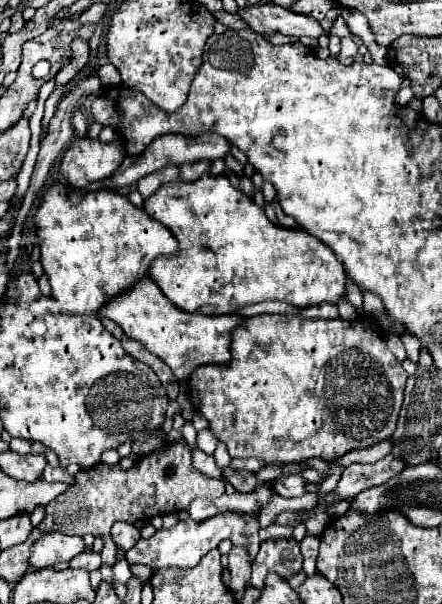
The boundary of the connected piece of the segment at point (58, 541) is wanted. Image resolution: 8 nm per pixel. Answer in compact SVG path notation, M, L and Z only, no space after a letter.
M61 532L43 534L33 546L29 554L29 566L35 570L45 570L55 562L69 562L77 554L85 550L81 536L67 536Z

